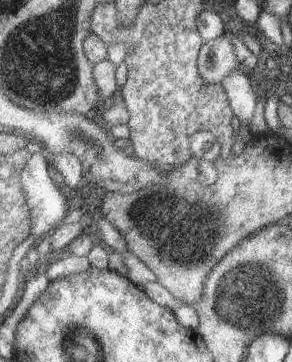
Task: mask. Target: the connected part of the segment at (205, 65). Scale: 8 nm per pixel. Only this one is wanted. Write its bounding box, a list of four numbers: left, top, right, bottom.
[199,33,241,85]

